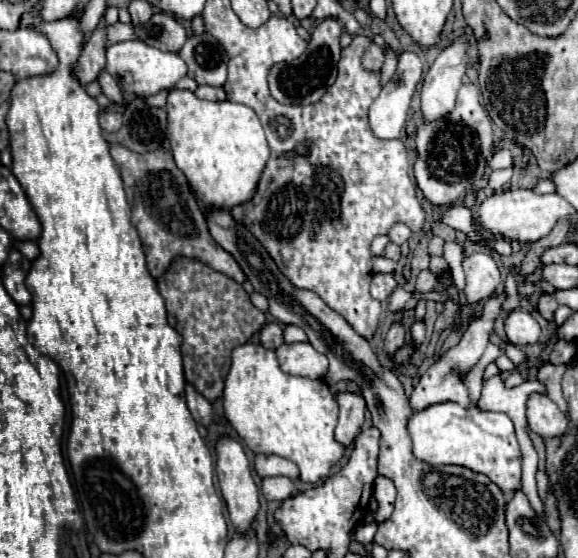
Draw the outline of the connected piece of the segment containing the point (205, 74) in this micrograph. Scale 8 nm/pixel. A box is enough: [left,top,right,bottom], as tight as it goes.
[179,32,227,86]

